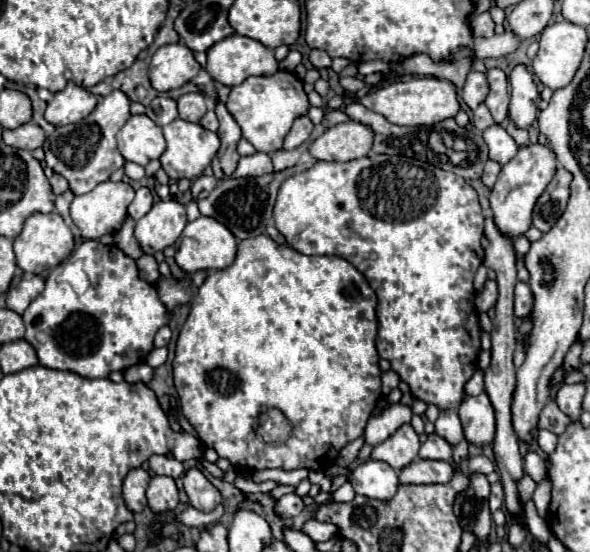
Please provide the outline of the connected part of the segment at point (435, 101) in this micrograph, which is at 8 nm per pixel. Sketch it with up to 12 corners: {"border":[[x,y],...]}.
{"border":[[405,77],[357,101],[389,123],[439,123],[459,111],[455,87]]}

